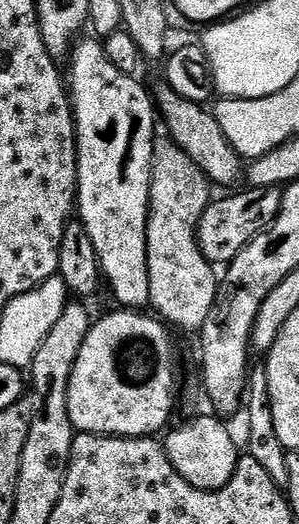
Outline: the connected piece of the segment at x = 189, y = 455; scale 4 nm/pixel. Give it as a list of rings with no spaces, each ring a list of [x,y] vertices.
[[[215,415],[210,416],[195,417],[192,421],[185,422],[184,425],[177,426],[176,424],[166,434],[168,437],[167,441],[165,440],[165,448],[169,463],[173,463],[177,475],[181,475],[185,483],[189,483],[194,489],[214,493],[216,489],[225,487],[229,479],[233,479],[241,456],[241,445],[240,442],[239,445],[235,442],[234,435],[227,430],[227,425],[223,422],[226,420]]]

